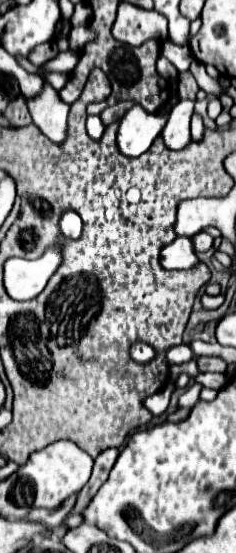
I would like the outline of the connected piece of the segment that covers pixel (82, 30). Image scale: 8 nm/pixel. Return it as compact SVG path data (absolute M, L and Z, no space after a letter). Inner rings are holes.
M80 26L80 28L72 28L70 30L70 36L68 36L68 42L70 42L70 50L72 52L78 52L80 46L84 42L88 42L92 38L92 32L88 30L88 26Z

